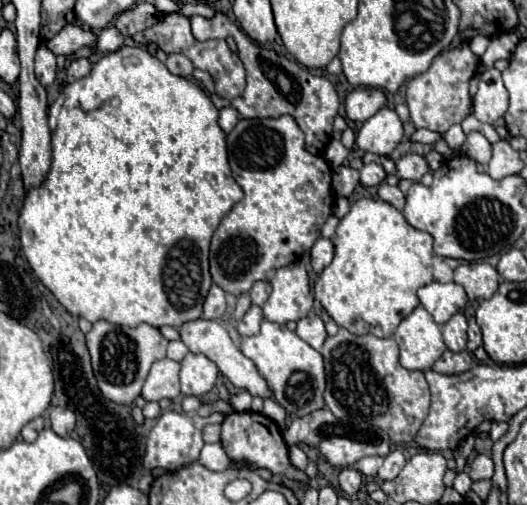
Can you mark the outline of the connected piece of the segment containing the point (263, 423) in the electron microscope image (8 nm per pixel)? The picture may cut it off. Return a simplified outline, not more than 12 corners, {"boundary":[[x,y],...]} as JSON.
{"boundary":[[232,412],[222,446],[238,470],[268,470],[302,486],[278,424]]}

